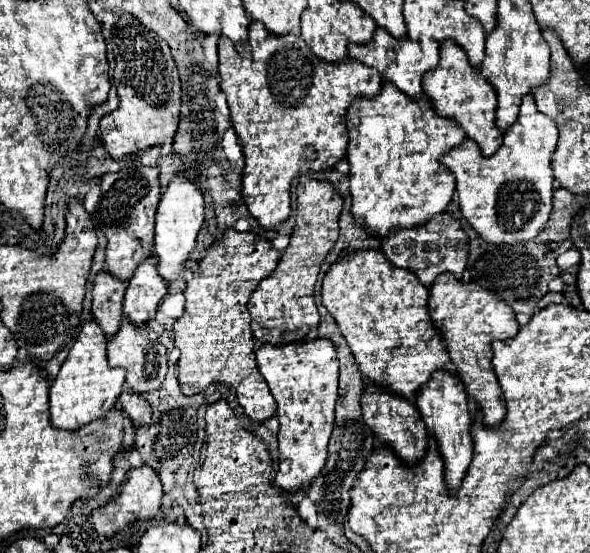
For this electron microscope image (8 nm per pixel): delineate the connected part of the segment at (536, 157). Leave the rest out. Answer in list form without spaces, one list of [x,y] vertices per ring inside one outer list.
[[[525,97],[521,103],[521,111],[517,121],[507,129],[503,135],[503,147],[491,157],[481,157],[481,151],[475,141],[465,139],[455,151],[441,157],[441,165],[455,177],[457,181],[457,203],[459,211],[467,219],[467,223],[483,237],[483,241],[491,245],[515,245],[527,243],[539,235],[539,229],[547,225],[551,213],[551,199],[553,199],[553,169],[551,157],[557,145],[557,127],[555,123],[537,111],[533,97]]]

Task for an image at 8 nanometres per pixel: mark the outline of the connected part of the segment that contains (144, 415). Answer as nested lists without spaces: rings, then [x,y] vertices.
[[[123,391],[119,395],[119,405],[129,415],[129,419],[135,425],[135,429],[149,427],[149,423],[151,423],[151,407],[143,397],[139,397],[133,391]]]

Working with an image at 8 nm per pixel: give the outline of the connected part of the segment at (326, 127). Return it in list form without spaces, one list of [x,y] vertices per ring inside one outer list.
[[[249,25],[249,57],[243,57],[235,51],[233,43],[227,37],[219,39],[219,75],[221,75],[221,91],[227,97],[231,123],[235,133],[239,135],[245,169],[243,169],[243,199],[251,213],[251,217],[267,231],[277,231],[285,219],[289,217],[289,187],[295,177],[303,171],[313,169],[313,163],[305,163],[301,159],[301,151],[305,145],[313,145],[319,155],[327,157],[319,171],[331,169],[337,161],[345,157],[347,149],[347,129],[345,129],[345,111],[355,99],[373,99],[381,93],[381,77],[375,69],[345,59],[341,63],[325,63],[317,59],[311,49],[303,43],[301,37],[271,37],[263,25]]]

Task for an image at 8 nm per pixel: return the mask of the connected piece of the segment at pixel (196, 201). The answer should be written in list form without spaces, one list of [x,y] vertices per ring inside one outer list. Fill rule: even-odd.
[[[183,175],[173,177],[165,193],[161,195],[157,207],[157,223],[155,223],[155,255],[159,259],[157,271],[167,283],[183,273],[187,255],[195,249],[195,237],[203,227],[203,211],[205,209],[203,209],[201,189],[193,185],[189,179],[185,179]]]

